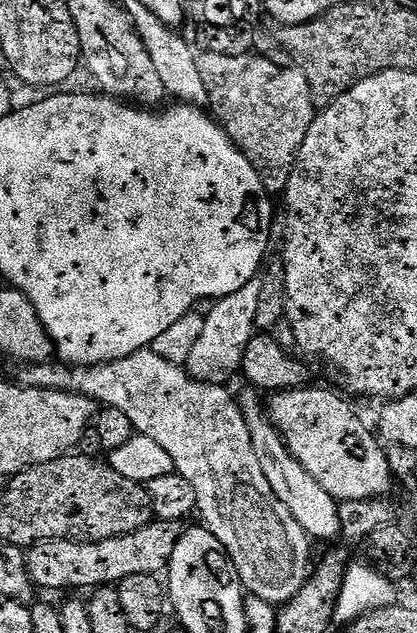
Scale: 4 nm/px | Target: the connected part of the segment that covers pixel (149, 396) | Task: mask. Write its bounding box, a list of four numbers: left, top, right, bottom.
[20,350,312,606]

